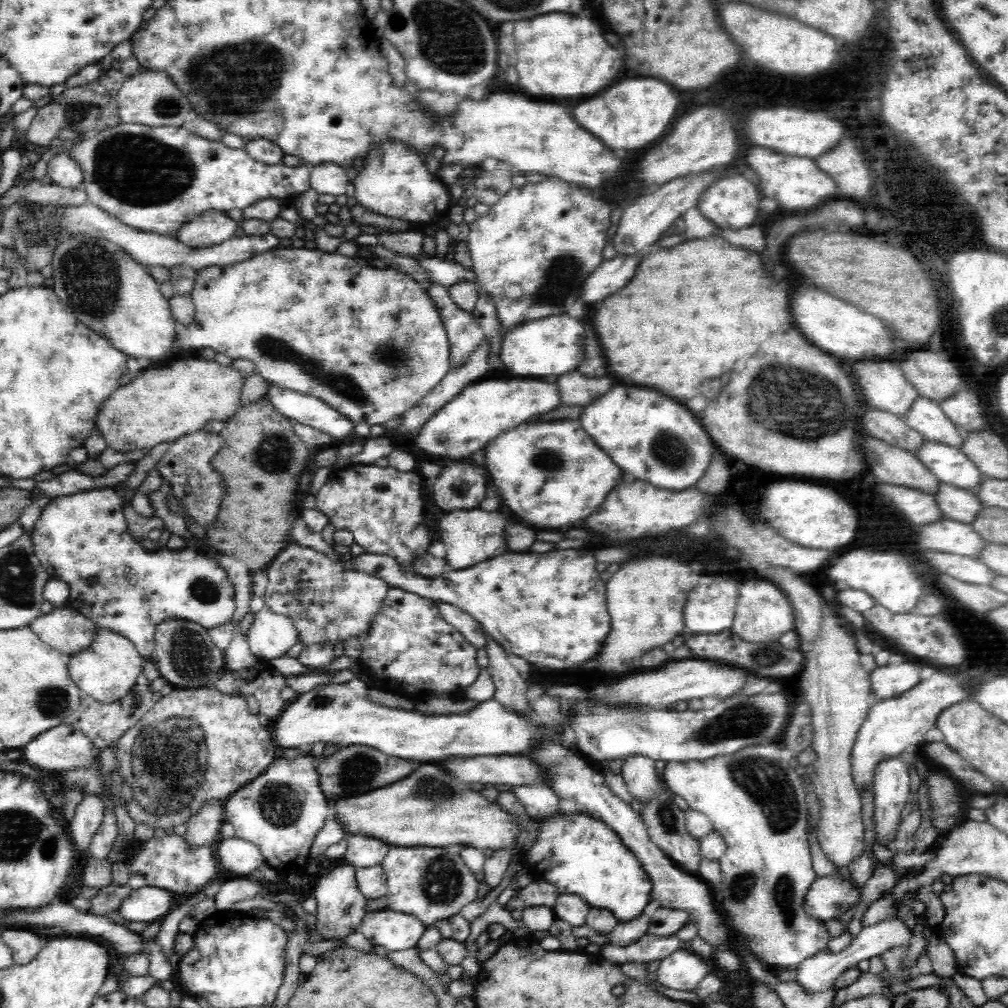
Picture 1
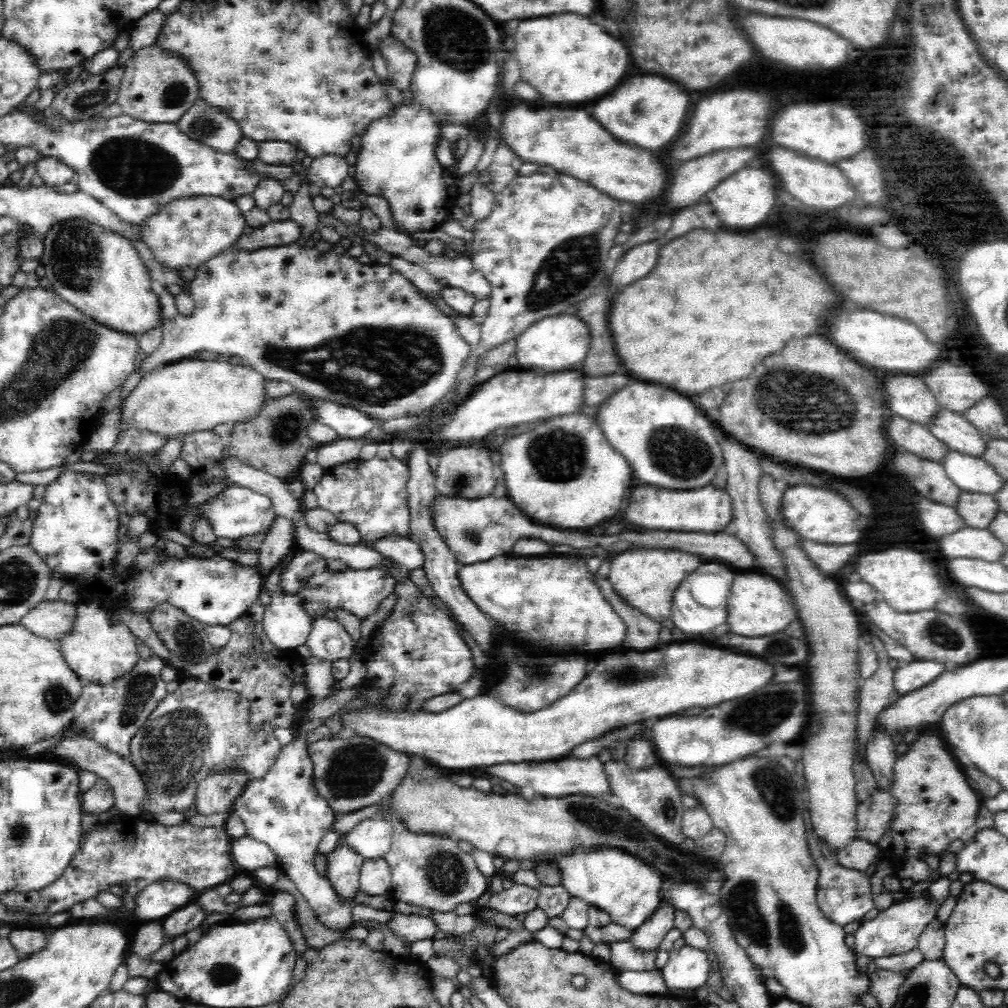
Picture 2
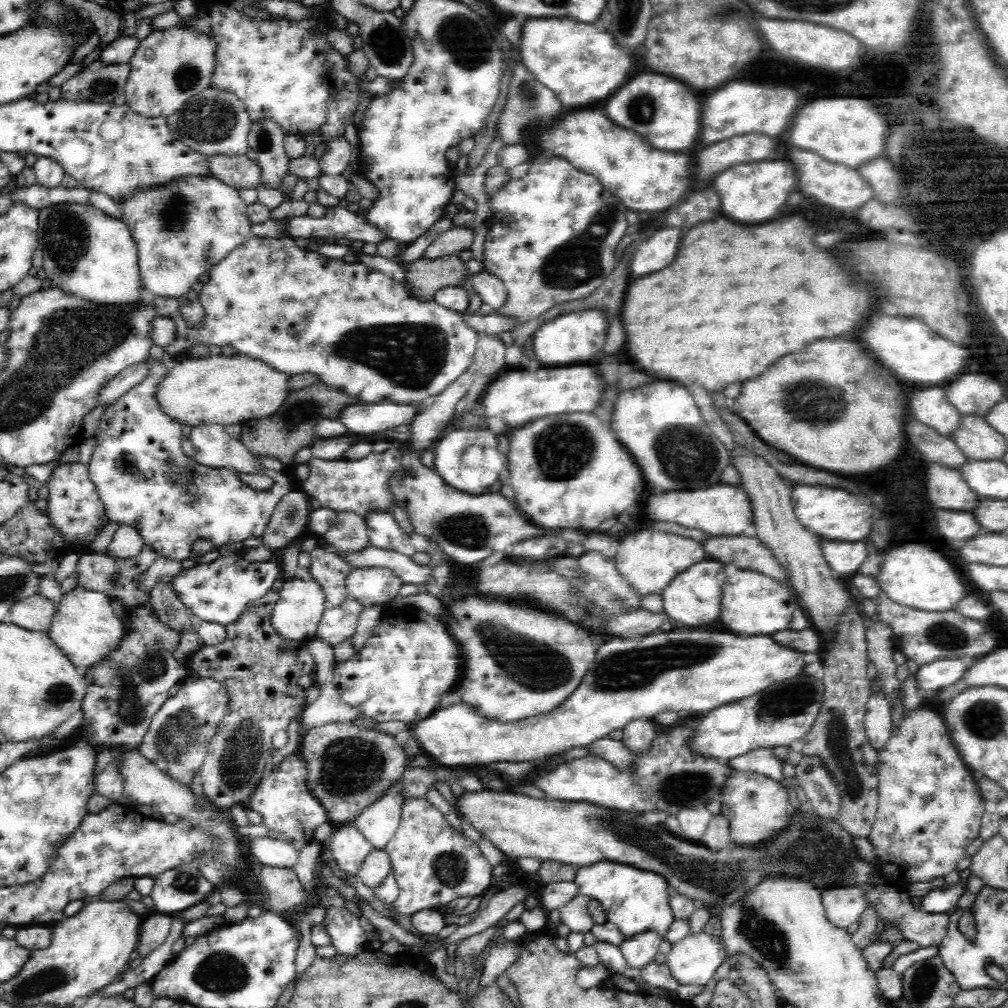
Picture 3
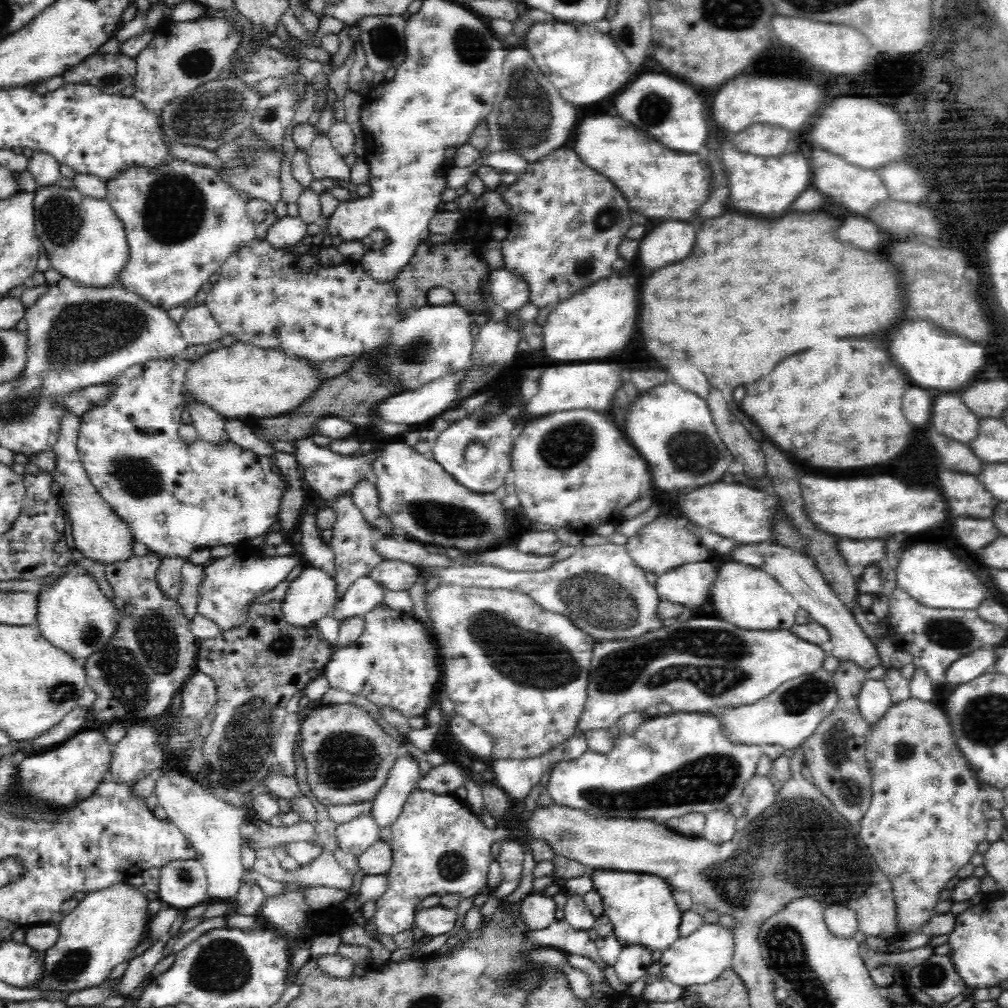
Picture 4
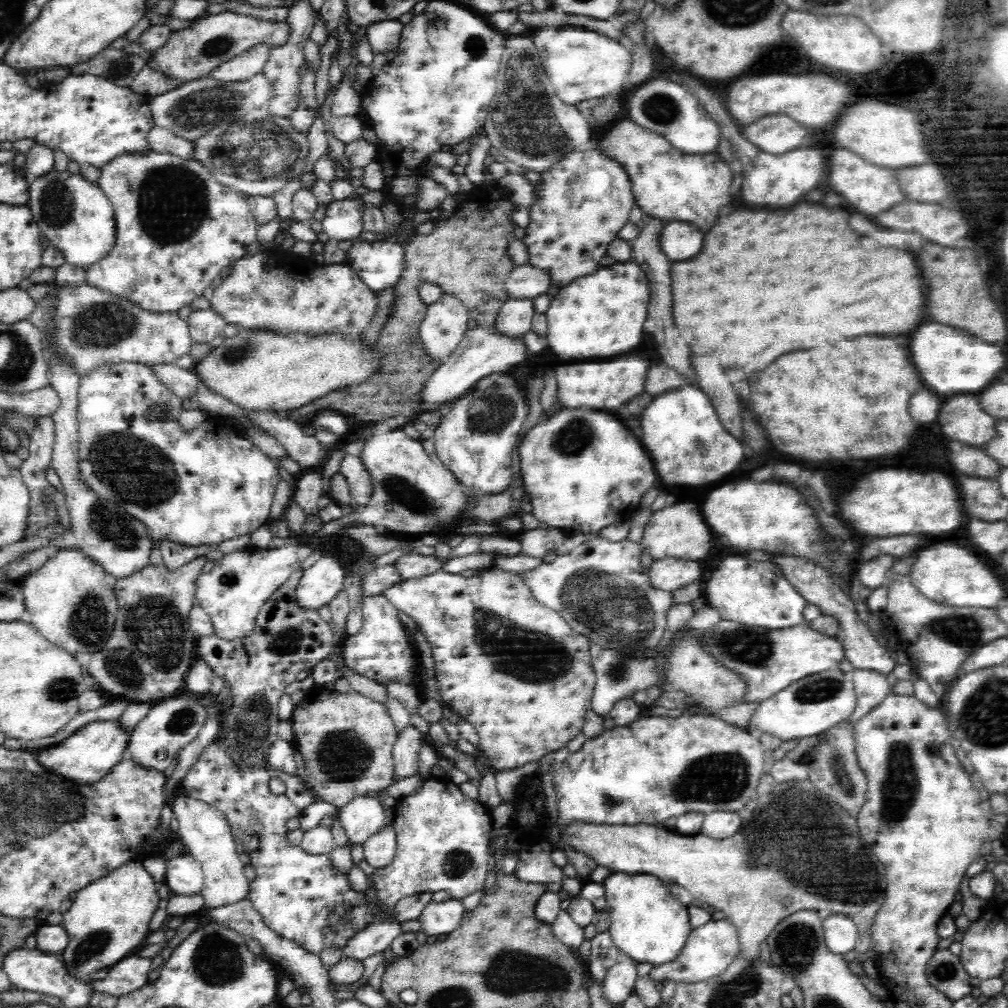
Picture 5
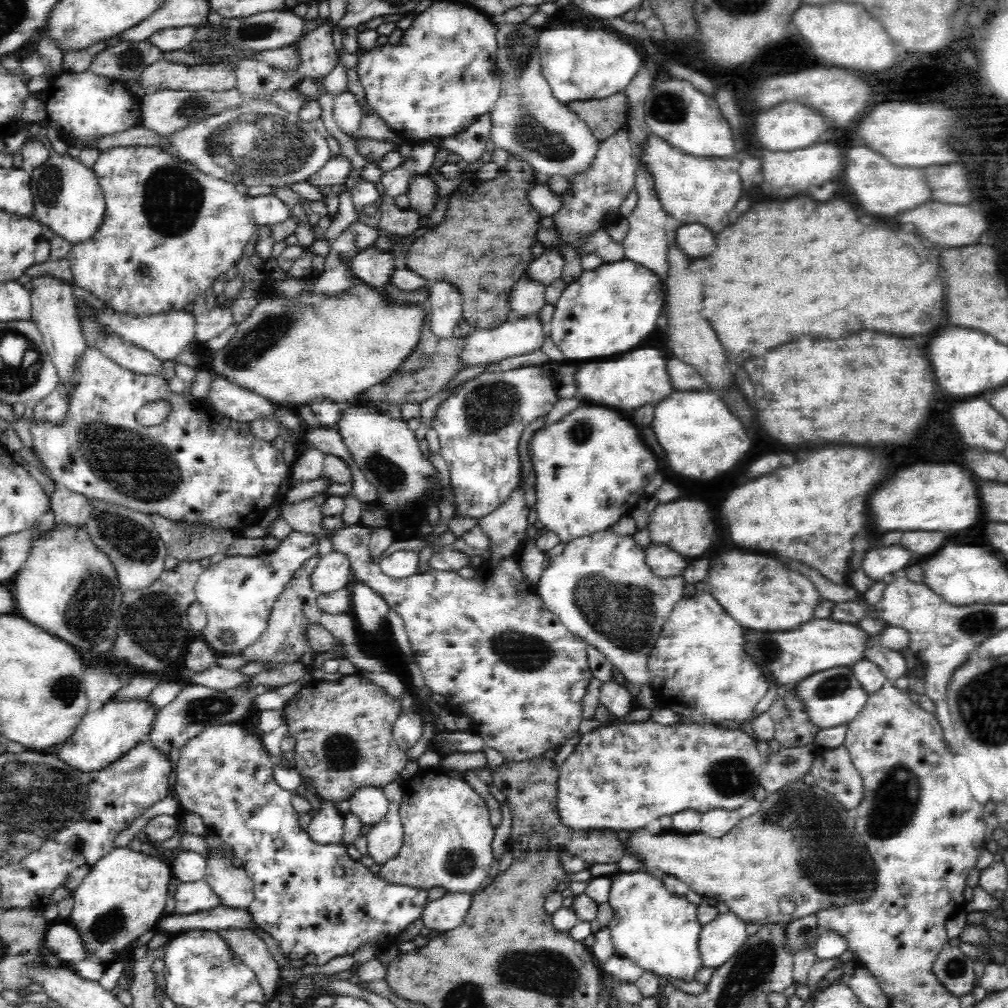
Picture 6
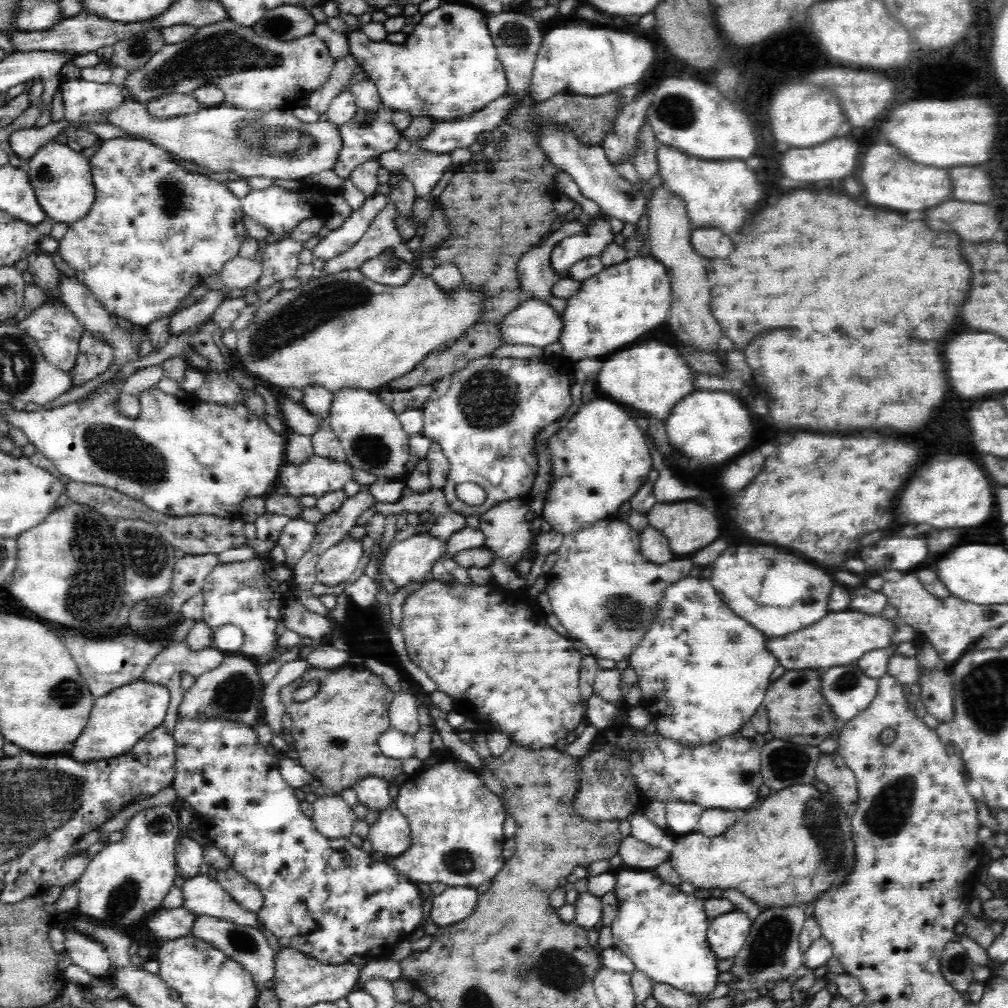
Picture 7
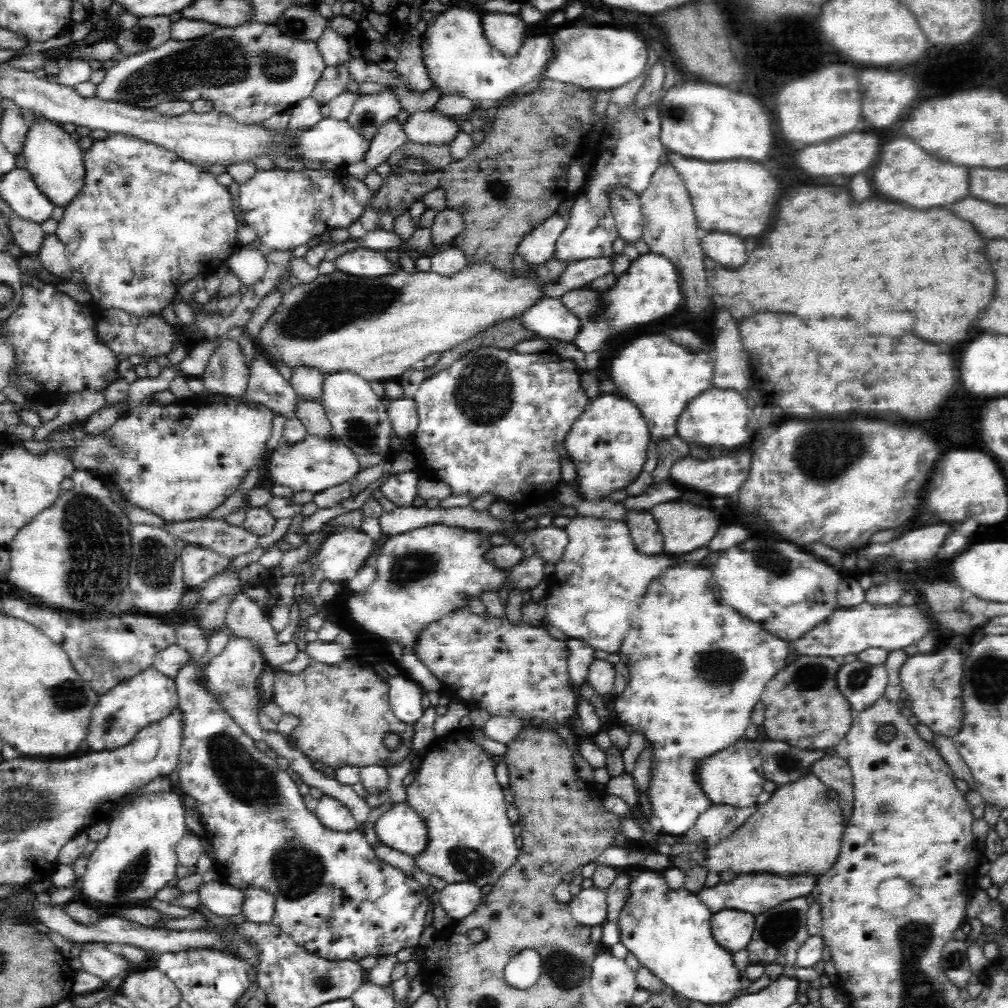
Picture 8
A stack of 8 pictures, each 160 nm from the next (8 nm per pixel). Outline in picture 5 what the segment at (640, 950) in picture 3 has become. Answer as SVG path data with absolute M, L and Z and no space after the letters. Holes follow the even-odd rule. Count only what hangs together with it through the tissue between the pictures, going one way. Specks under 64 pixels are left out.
M622 953L616 964L608 970L601 991L610 1004L620 1004L631 995L639 977L637 964L634 959Z

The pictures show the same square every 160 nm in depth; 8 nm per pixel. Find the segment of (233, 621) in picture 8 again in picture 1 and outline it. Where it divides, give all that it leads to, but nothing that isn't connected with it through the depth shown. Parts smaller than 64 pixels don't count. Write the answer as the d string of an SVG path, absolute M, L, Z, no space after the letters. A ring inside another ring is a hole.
M114 487L53 498L41 510L41 516L31 533L31 541L34 553L49 578L70 586L69 598L64 607L77 610L102 629L121 634L132 641L143 661L154 662L158 624L182 620L194 622L206 630L227 624L234 618L235 591L228 573L220 567L220 563L214 557L206 557L198 552L195 547L147 551L132 535L122 514L122 506L123 502L116 495ZM90 578L96 578L98 584L88 584Z

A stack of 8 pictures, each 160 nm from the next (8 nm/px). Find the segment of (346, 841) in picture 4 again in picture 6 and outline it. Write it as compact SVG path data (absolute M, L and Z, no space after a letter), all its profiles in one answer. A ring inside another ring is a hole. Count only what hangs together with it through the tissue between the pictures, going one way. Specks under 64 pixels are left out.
M364 787L349 798L349 811L358 817L362 826L378 824L386 816L389 802L381 788Z

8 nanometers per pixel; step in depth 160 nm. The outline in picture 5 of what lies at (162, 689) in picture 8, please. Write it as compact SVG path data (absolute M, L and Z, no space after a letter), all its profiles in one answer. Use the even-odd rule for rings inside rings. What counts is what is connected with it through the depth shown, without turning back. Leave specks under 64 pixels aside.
M94 721L66 737L66 740L58 743L58 746L48 747L48 750L40 751L35 756L38 765L42 765L46 771L56 773L62 779L68 779L74 785L90 785L106 776L111 768L120 762L126 744L128 734L124 734L118 728L118 722Z

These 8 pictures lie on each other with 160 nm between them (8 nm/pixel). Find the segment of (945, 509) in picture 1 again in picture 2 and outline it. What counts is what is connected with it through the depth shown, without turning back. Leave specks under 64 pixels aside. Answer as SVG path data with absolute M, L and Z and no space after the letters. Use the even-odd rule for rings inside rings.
M961 491L956 498L954 509L962 517L965 526L986 529L988 522L999 511L997 506L994 495Z

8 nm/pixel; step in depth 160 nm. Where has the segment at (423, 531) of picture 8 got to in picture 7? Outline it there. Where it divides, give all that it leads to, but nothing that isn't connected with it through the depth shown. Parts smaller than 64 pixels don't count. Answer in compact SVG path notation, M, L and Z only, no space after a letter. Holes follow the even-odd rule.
M428 533L412 535L394 542L388 549L384 568L392 582L402 588L408 582L424 582L426 572L446 552L446 542L428 536Z

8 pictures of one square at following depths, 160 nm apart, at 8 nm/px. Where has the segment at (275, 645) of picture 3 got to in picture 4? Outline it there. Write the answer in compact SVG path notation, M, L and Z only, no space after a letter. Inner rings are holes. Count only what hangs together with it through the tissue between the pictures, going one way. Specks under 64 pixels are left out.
M283 581L267 594L258 596L248 608L246 621L240 627L222 631L216 638L197 643L195 668L210 676L218 690L215 716L202 748L203 757L214 780L220 781L224 787L242 792L242 796L262 784L271 772L275 762L274 742L288 714L287 704L295 695L304 693L309 683L308 670L321 672L332 655L330 645L322 641L315 627L297 628L287 624L282 608L288 588L289 583Z

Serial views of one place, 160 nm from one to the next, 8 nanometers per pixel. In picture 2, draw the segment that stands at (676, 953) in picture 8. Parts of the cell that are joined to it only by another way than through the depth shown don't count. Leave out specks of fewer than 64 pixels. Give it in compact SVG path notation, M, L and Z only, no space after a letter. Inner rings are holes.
M610 845L591 848L574 846L570 854L565 852L564 857L550 861L556 863L560 871L560 885L570 896L585 900L589 905L607 912L614 923L629 930L640 927L661 904L661 874L620 848Z

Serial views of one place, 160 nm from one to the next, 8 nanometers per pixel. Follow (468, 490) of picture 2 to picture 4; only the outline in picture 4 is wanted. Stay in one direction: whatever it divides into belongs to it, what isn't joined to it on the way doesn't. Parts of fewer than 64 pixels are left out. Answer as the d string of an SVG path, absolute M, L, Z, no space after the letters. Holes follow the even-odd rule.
M490 402L488 406L472 411L470 416L450 424L450 428L446 428L444 432L437 433L432 458L442 465L442 468L450 473L458 484L462 484L473 493L493 493L511 476L510 452L514 444L512 442L514 427L512 418L506 414L504 404ZM471 442L484 442L486 446L486 454L476 463L468 463L464 459L464 448Z

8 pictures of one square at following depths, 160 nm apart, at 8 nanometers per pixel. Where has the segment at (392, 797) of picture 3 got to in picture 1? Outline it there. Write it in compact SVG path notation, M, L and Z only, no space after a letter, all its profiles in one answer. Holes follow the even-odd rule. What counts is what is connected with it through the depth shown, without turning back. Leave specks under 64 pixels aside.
M354 835L348 840L348 850L346 850L343 861L352 865L354 870L373 867L384 861L389 848L380 839Z

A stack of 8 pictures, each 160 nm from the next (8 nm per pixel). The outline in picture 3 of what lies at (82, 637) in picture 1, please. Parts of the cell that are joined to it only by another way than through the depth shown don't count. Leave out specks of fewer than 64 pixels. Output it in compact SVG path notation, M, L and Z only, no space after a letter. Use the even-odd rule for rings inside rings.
M38 594L14 604L10 611L10 621L20 628L49 634L56 614L55 602Z

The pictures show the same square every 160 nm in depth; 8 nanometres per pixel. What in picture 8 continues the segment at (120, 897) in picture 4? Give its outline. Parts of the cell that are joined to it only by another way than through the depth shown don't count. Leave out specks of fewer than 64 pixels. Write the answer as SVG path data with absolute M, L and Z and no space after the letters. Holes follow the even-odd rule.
M176 792L145 794L133 800L112 814L110 834L97 844L94 852L88 857L87 868L82 875L80 900L107 913L137 905L145 905L148 899L154 898L158 890L162 890L174 880L176 867L179 865L177 844L187 834L184 814L186 808L183 800Z

